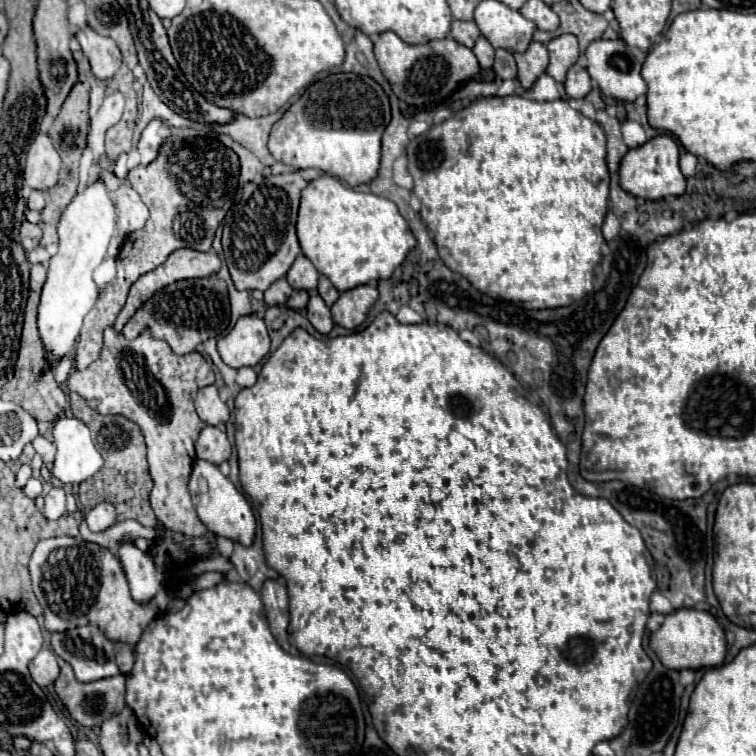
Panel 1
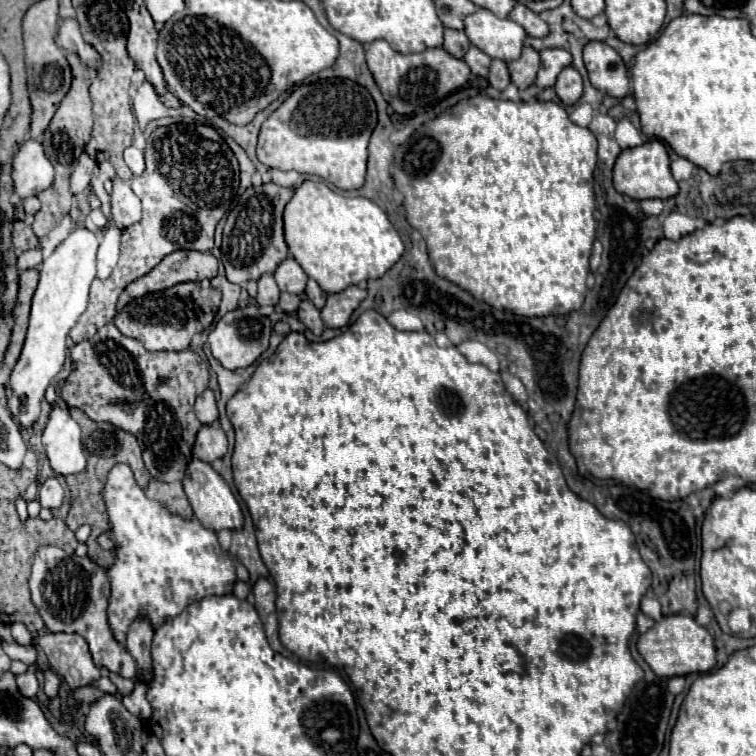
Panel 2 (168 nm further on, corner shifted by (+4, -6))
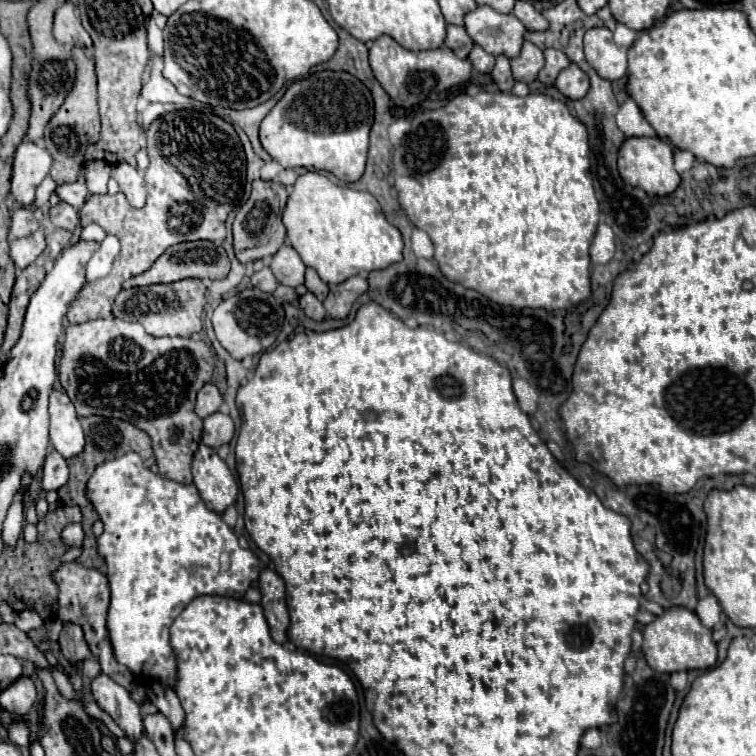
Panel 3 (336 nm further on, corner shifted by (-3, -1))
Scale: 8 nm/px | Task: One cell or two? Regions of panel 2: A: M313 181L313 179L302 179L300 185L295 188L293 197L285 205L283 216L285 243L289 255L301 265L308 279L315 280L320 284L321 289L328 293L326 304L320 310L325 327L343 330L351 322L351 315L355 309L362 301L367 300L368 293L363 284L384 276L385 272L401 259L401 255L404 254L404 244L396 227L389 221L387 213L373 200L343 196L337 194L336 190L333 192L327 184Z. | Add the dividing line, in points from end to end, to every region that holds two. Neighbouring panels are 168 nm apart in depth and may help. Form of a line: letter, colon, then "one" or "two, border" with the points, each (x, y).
A: two, border (362, 284), (352, 284), (340, 291), (328, 293)

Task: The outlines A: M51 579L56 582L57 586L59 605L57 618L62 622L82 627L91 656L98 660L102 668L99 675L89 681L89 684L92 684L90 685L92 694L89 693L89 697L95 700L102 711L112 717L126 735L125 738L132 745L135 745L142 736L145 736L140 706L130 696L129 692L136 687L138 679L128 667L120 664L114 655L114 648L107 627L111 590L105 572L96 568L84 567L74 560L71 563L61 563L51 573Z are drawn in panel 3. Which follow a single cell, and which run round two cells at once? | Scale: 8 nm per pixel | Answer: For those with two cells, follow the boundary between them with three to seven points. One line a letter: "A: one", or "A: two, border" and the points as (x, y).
A: two, border (100, 672), (115, 680), (128, 691)

